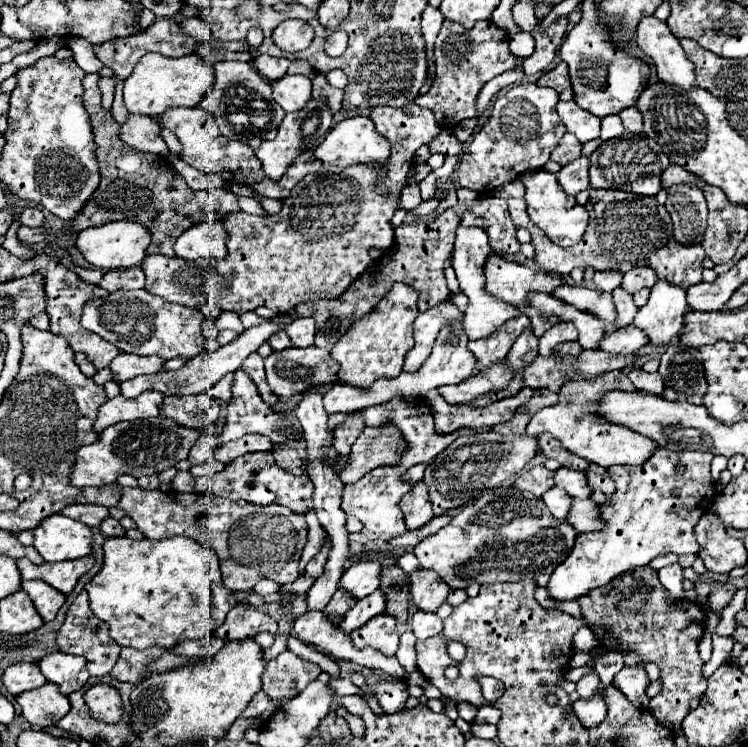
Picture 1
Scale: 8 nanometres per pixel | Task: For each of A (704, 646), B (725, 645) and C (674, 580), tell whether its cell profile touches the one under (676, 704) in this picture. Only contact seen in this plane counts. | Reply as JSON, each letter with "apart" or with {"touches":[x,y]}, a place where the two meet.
{"A":{"touches":[697,648]},"B":{"touches":[702,672]},"C":{"touches":[666,591]}}

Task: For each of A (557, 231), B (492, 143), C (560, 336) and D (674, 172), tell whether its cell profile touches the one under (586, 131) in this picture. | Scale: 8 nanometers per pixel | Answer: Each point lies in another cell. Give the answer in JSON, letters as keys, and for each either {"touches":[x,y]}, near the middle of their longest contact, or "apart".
{"A":"apart","B":{"touches":[559,116]},"C":"apart","D":"apart"}

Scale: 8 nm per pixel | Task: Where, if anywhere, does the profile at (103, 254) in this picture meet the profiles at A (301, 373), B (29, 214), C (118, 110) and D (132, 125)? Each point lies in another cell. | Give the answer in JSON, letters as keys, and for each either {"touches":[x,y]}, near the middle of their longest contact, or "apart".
{"A":"apart","B":"apart","C":"apart","D":"apart"}

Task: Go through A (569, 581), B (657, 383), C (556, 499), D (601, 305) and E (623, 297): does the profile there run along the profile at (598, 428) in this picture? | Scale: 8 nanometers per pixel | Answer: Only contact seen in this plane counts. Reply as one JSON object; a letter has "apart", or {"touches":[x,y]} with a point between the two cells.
{"A":{"touches":[632,465]},"B":{"touches":[631,380]},"C":"apart","D":"apart","E":"apart"}

